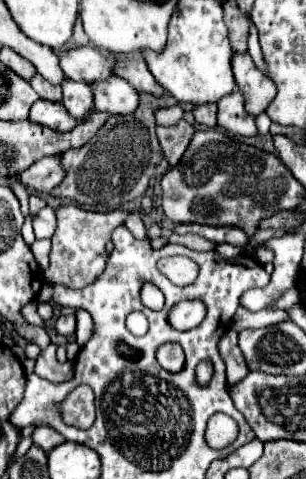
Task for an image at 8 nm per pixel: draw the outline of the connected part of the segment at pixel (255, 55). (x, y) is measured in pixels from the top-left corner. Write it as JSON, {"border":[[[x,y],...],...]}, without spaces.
{"border":[[[254,26],[250,28],[250,40],[248,40],[248,54],[252,56],[252,60],[254,60],[256,68],[258,68],[258,70],[260,70],[262,74],[270,76],[270,74],[268,74],[268,64],[266,64],[266,60],[264,60],[262,48],[260,48],[260,44],[258,44],[258,30],[256,30]]]}

